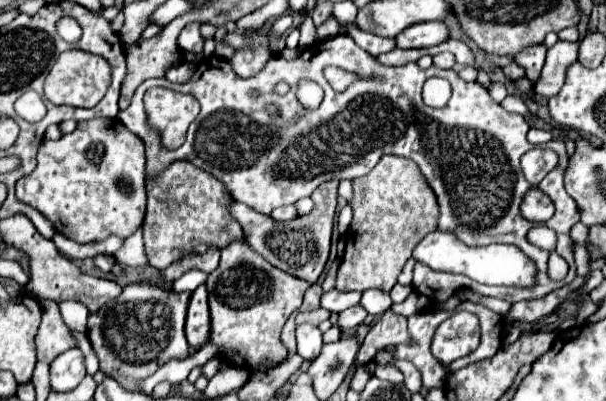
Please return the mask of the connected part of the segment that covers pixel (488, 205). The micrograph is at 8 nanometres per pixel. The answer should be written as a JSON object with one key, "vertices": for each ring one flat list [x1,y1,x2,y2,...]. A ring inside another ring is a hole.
{"vertices":[[337,35,311,45,293,61,273,55,265,67,249,79,239,77,225,59,217,55,205,57,199,61,187,83,171,83,165,77,143,81,135,91,131,105,125,111,119,111,117,117,129,131,143,139,147,149,147,175,157,173,177,159,191,161,219,179,235,201,245,203,263,215,269,215,275,207,293,205,297,199,309,197,325,181,353,181,367,175,385,153,413,159,437,195,441,207,441,231,453,231,469,247,491,243,517,245,539,267,537,285,533,289,513,289,481,285,455,273,427,271,427,265,417,263,413,271,413,289,433,301,449,299,459,289,473,289,483,295,511,299,511,303,541,299,553,289,571,283,577,275,569,229,579,221,579,213,575,201,567,197,563,187,563,171,569,161,565,143,561,139,551,139,549,143,539,145,543,149,553,149,559,155,559,167,549,171,537,185,537,189,551,197,555,205,555,215,543,225,557,233,557,253,569,263,567,277,553,281,547,275,549,251,543,251,525,239,527,231,537,223,527,221,519,209,525,193,531,189,531,183,523,177,519,159,523,153,537,147,527,141,529,125,523,115,509,113,495,103,485,87,463,81,455,71,443,71,437,67,419,69,417,63,407,63,403,67,379,65,379,61,357,47,349,35],[327,65,357,71,363,79,353,83,345,93,335,93,323,77,323,69],[433,75,449,79,453,87,453,97,443,109,431,109,421,99,421,87],[305,77,317,81,325,91,325,99,317,111,305,111,295,99,297,83],[279,81,289,83,289,91,285,95,275,93,275,85],[147,87,165,87,179,93,189,93,201,105,201,113,195,123,189,125,185,143,175,151,163,149,159,132,147,129,147,115,143,107],[253,91,257,91,257,97,253,97],[267,103,279,105,283,115,277,119,269,117,265,113],[417,153,419,157,415,157],[505,233,507,237,503,237]]}

